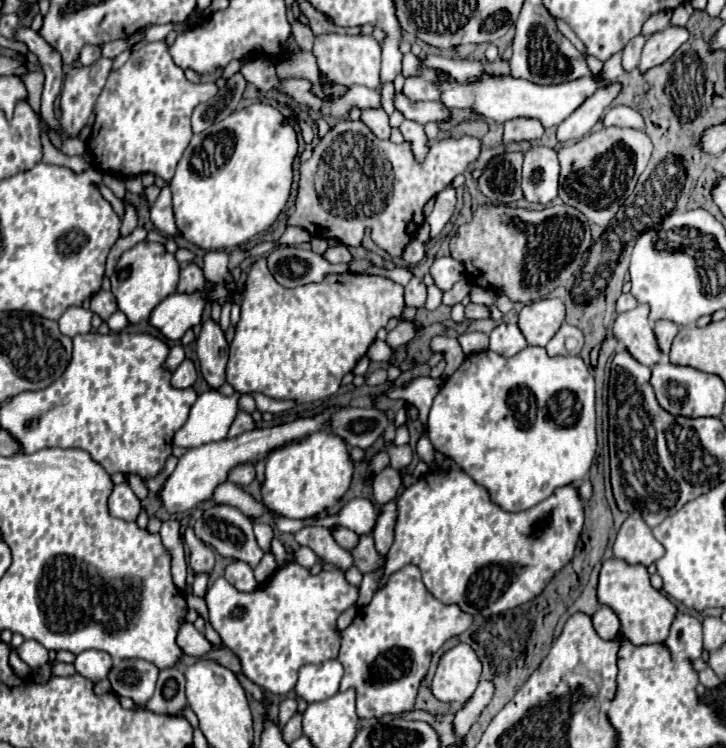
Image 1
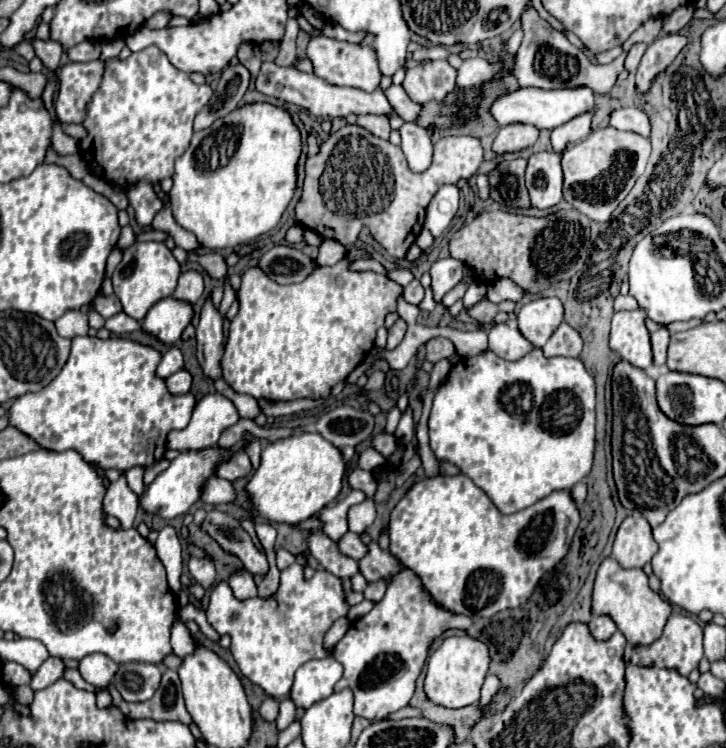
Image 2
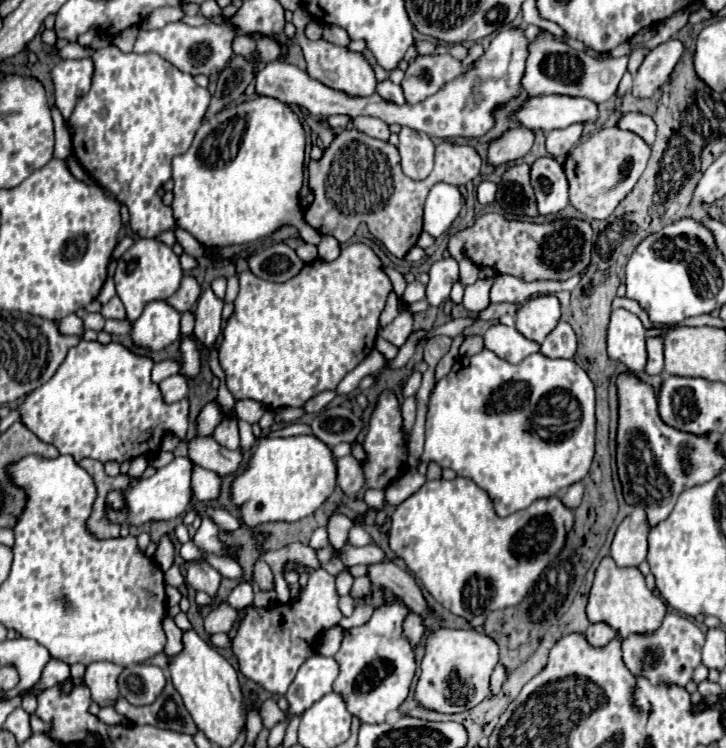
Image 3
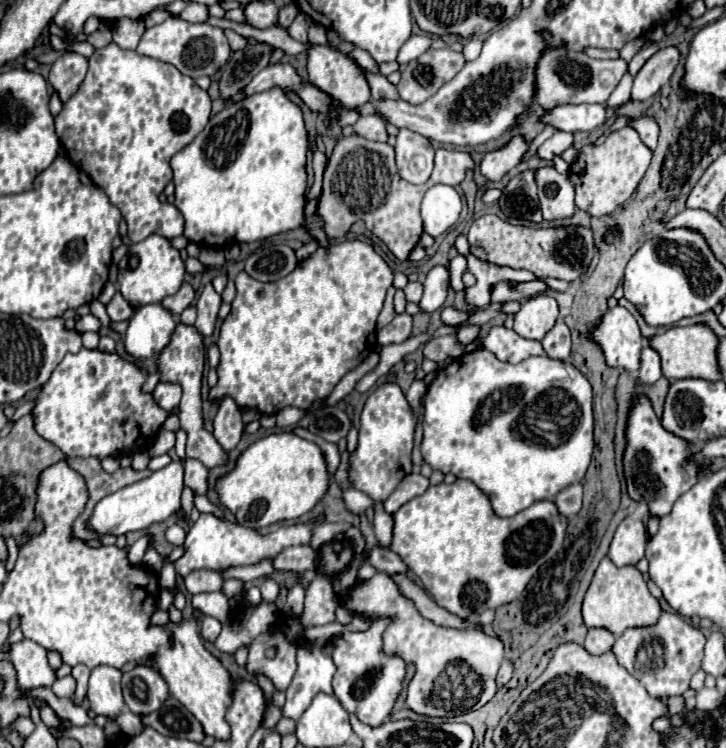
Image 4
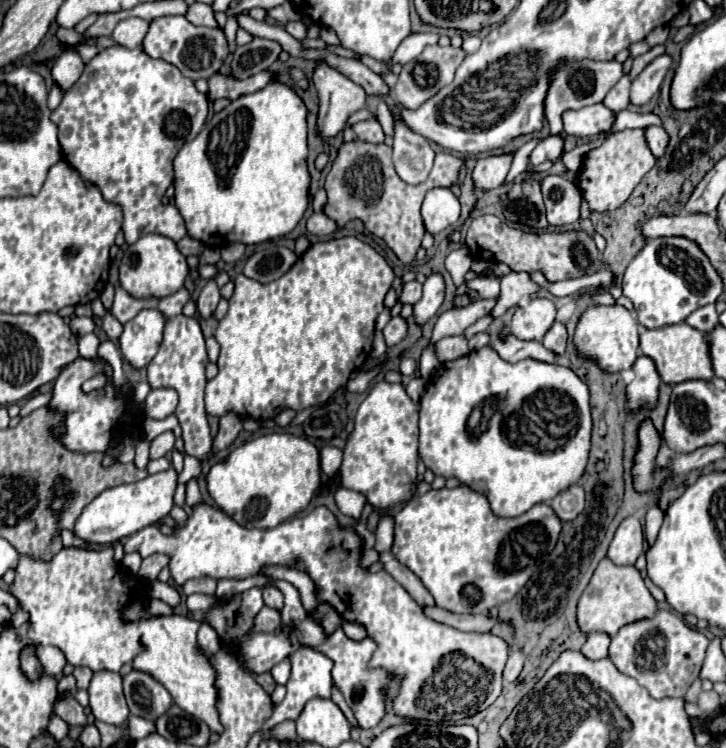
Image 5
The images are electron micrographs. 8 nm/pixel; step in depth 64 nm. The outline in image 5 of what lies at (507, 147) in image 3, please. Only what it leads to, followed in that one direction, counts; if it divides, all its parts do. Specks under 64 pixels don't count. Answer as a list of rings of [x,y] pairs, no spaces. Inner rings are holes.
[[[514,152],[480,158],[474,172],[472,172],[476,188],[490,190],[490,188],[500,186],[506,180],[506,174],[508,174],[508,170],[512,166],[512,160],[514,160]]]

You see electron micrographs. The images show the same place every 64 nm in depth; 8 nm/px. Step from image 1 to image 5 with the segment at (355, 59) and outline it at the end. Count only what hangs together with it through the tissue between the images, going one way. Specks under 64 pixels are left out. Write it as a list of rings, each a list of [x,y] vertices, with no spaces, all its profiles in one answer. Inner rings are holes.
[[[304,20],[288,22],[284,28],[286,28],[286,32],[288,32],[288,34],[292,34],[296,40],[304,40],[304,38],[306,38],[306,30],[308,30],[308,26],[306,26],[306,22],[304,22]],[[324,60],[316,62],[312,82],[320,96],[318,132],[324,138],[332,138],[344,130],[346,118],[352,112],[364,108],[366,92],[360,84],[352,82],[346,74],[328,66]]]

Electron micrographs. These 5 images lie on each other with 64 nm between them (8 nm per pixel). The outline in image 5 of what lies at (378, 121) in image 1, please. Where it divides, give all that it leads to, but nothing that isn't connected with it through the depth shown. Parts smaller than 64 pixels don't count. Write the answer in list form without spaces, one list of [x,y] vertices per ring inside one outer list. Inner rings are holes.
[[[376,118],[360,121],[352,126],[352,130],[356,132],[358,140],[366,140],[366,142],[384,142],[384,134],[382,127]]]

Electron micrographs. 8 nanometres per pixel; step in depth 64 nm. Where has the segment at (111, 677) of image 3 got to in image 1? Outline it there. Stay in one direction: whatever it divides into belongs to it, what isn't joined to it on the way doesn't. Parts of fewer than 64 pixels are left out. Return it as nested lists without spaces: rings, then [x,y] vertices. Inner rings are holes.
[[[84,650],[76,656],[76,672],[80,672],[82,676],[88,676],[90,680],[100,682],[102,678],[106,678],[108,668],[112,668],[112,658],[108,652],[100,652],[100,650]]]

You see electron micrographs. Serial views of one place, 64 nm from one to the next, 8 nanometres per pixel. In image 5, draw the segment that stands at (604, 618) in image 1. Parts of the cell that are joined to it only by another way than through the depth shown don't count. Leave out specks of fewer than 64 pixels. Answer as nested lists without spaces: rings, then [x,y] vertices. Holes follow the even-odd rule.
[[[590,632],[586,644],[582,646],[584,656],[592,658],[592,660],[600,660],[604,656],[608,656],[608,646],[610,646],[610,636],[606,632]]]

